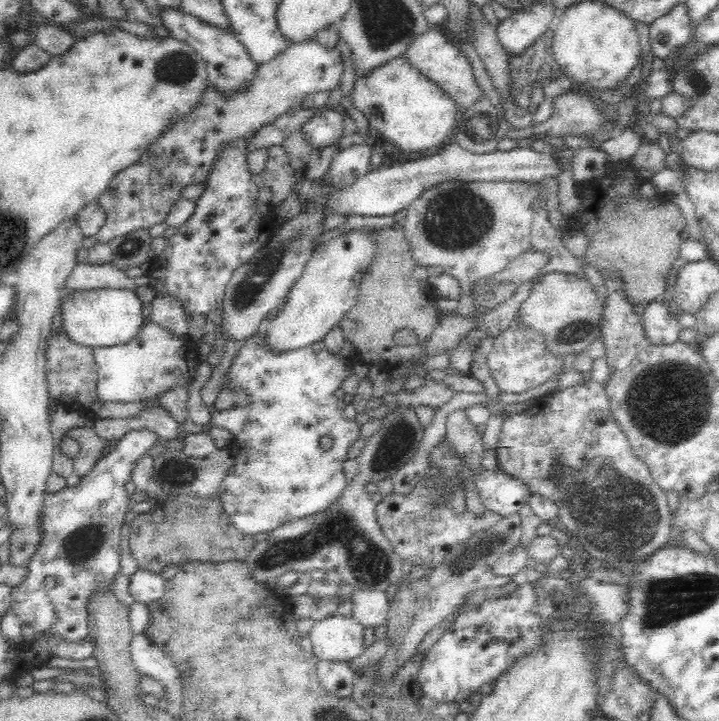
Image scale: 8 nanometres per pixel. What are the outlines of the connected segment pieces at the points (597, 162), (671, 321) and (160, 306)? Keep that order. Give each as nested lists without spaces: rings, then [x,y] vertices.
[[[581,148],[572,157],[572,179],[574,185],[602,176],[612,161],[604,150]]]
[[[659,299],[647,303],[641,319],[650,343],[666,344],[678,340],[682,326],[664,301]]]
[[[157,297],[151,305],[148,322],[157,324],[174,336],[184,336],[188,332],[189,320],[178,301],[170,297]]]

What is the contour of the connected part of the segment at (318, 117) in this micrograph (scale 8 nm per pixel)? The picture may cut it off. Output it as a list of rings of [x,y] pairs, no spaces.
[[[320,109],[310,115],[302,129],[314,149],[332,146],[344,134],[344,118],[334,109]]]

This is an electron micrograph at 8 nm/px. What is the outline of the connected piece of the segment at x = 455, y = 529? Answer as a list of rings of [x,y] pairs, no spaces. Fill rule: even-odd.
[[[424,477],[420,478],[420,483],[410,493],[409,496],[402,496],[392,492],[385,496],[376,507],[378,524],[382,527],[386,538],[392,543],[396,554],[401,560],[407,561],[407,567],[414,565],[434,568],[444,562],[448,552],[456,545],[475,532],[492,526],[501,518],[499,514],[488,510],[480,516],[473,514],[468,509],[462,513],[456,513],[452,508],[435,510],[434,505],[426,504],[425,497],[428,496],[428,493]]]

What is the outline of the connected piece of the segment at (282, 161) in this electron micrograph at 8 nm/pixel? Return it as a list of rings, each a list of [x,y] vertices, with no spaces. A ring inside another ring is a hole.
[[[282,144],[266,147],[267,159],[262,179],[272,191],[271,206],[280,204],[296,180],[295,172],[290,168],[289,158]]]

